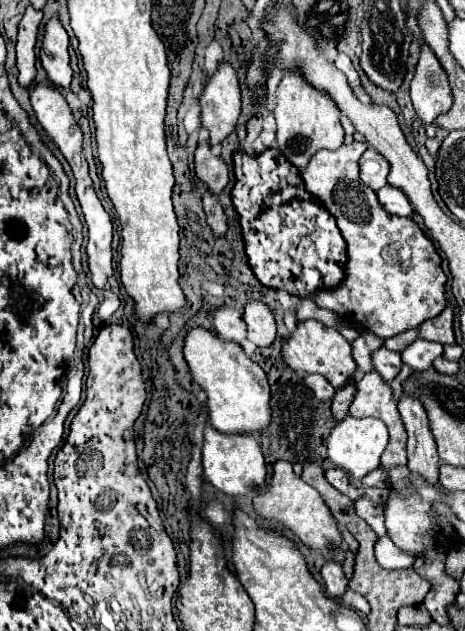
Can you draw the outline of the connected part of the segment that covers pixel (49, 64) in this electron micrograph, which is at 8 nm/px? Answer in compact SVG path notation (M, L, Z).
M51 18L45 26L45 38L41 44L41 62L47 78L61 88L69 88L73 80L73 70L69 66L69 36L61 26L59 18Z

